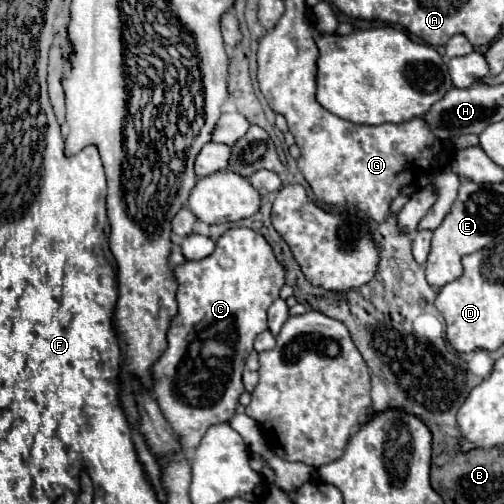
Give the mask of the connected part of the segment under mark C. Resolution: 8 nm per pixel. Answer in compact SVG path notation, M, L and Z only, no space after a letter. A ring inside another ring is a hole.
M246 227L228 229L216 241L216 251L208 259L186 261L174 269L174 275L178 281L178 315L168 329L168 349L154 365L154 397L172 431L180 437L182 447L196 449L210 425L228 421L234 415L238 397L244 391L244 361L254 349L256 335L268 327L266 311L286 283L286 275L266 237Z

